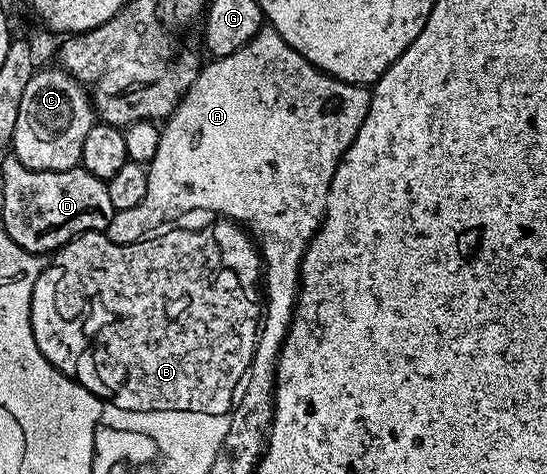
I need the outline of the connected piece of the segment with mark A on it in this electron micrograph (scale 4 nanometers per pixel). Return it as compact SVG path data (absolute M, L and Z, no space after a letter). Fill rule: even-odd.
M269 25L260 29L237 53L226 55L220 59L212 58L211 64L204 66L199 72L199 76L193 81L193 85L187 90L175 106L173 114L168 115L162 124L159 133L159 144L151 161L147 167L147 180L149 189L145 193L145 198L133 209L117 211L106 229L109 241L117 245L128 244L129 241L141 241L142 235L162 232L164 230L167 215L179 215L183 207L208 207L211 211L216 211L216 216L232 220L242 225L247 234L255 240L255 245L259 249L259 257L265 270L261 275L261 283L265 288L265 299L296 299L299 293L299 266L303 260L305 249L309 241L319 231L319 226L323 224L323 214L327 208L327 194L329 185L333 181L333 173L341 161L341 157L349 149L353 137L357 137L357 129L361 129L361 121L365 121L365 113L371 104L371 91L366 86L358 83L346 83L340 79L335 79L332 75L326 75L324 71L318 71L297 49L293 49Z

